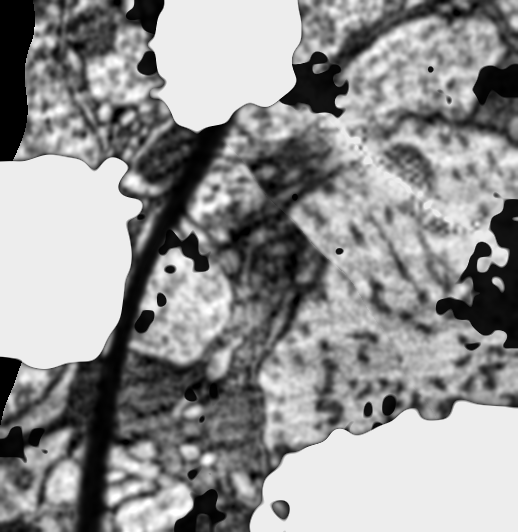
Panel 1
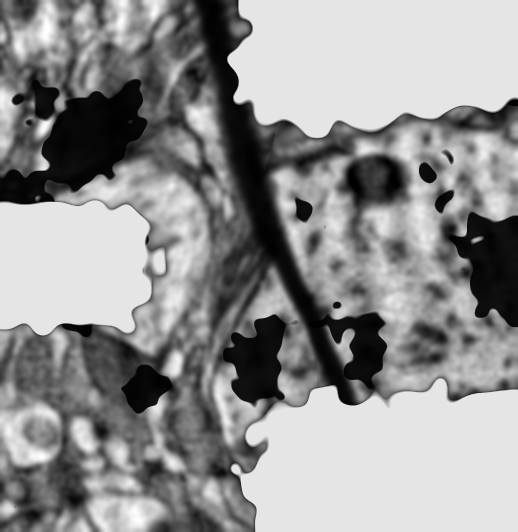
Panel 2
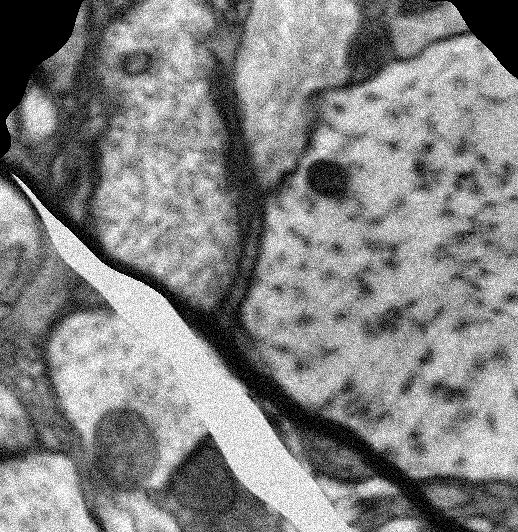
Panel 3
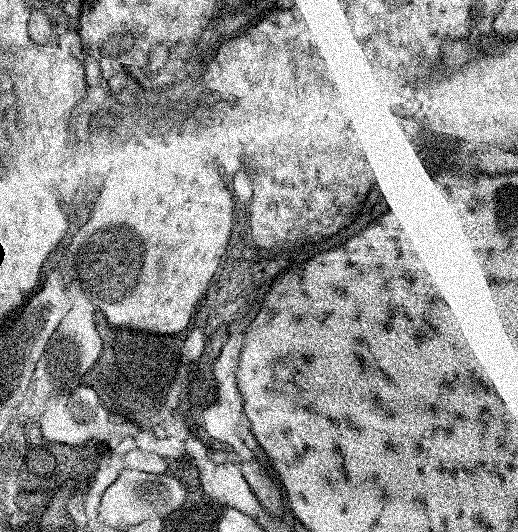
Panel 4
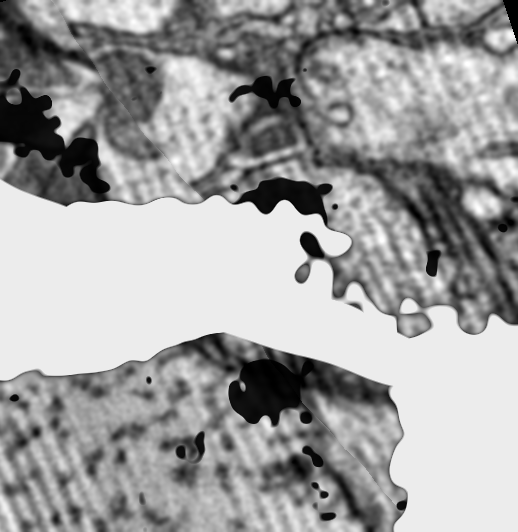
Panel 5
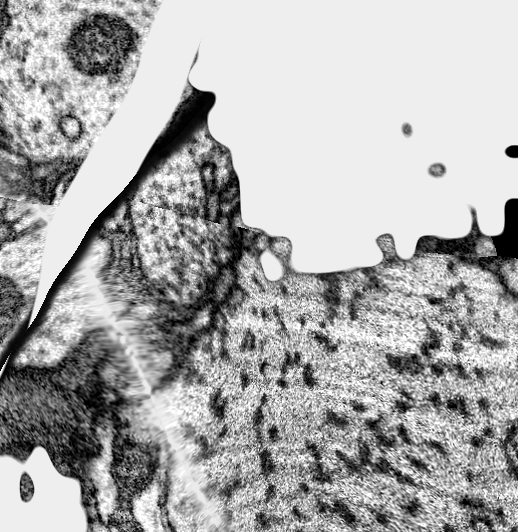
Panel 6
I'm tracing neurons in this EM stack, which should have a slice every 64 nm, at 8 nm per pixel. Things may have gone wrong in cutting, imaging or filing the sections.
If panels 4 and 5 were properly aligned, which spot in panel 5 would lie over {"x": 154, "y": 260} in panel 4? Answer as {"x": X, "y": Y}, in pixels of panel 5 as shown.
{"x": 163, "y": 166}

